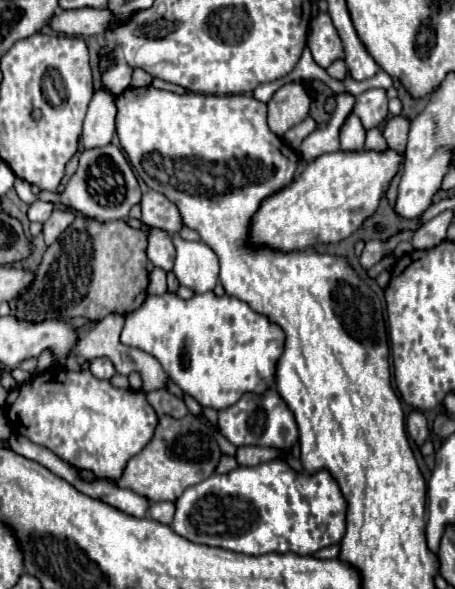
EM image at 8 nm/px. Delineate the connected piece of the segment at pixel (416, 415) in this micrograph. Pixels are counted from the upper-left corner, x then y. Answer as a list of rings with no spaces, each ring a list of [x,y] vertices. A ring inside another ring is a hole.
[[[414,410],[414,412],[408,416],[406,428],[408,428],[410,438],[412,438],[416,444],[422,444],[422,442],[428,438],[428,422],[426,422],[424,414],[418,412],[418,410]]]

